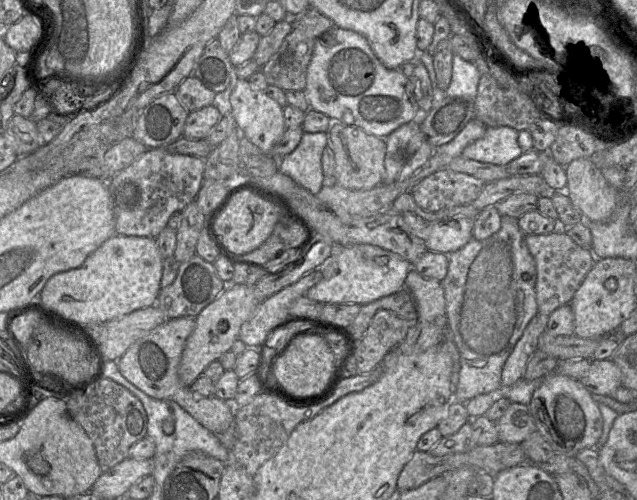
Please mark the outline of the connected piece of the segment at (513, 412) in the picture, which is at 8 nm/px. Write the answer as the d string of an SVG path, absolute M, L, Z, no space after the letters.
M511 403L497 421L499 442L521 444L530 434L537 431L529 405Z

